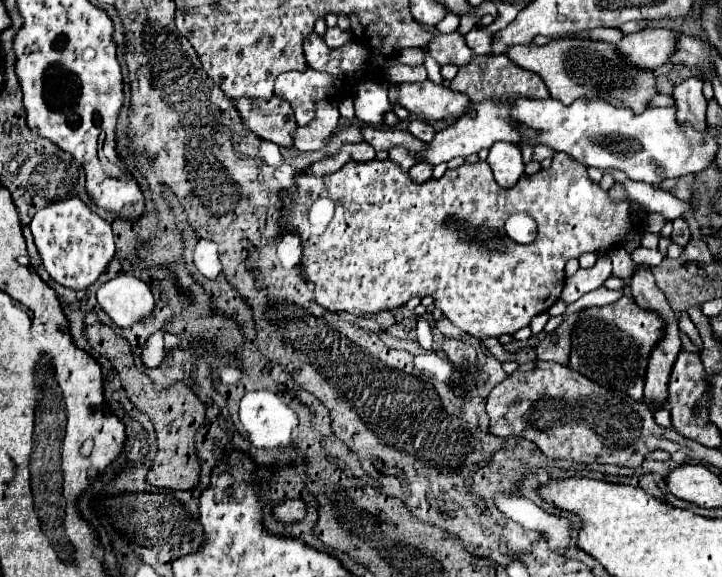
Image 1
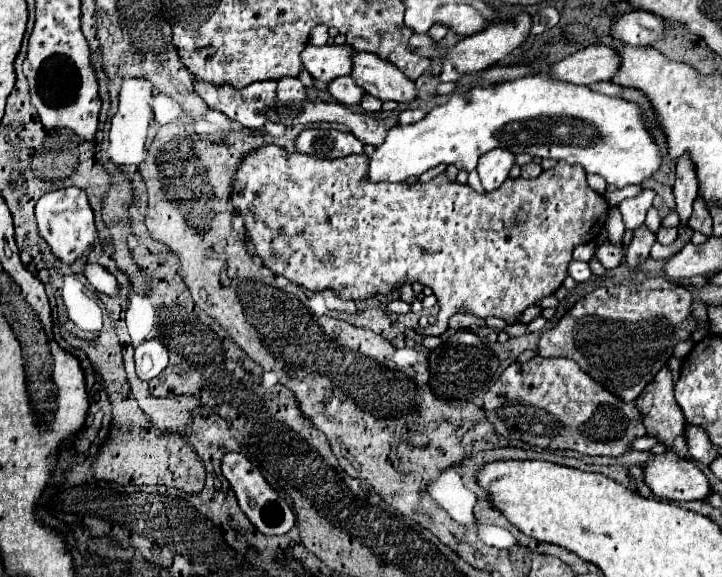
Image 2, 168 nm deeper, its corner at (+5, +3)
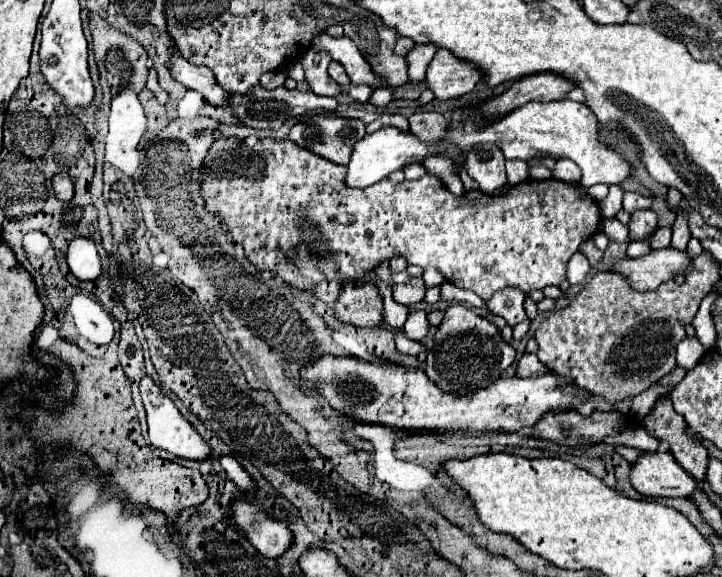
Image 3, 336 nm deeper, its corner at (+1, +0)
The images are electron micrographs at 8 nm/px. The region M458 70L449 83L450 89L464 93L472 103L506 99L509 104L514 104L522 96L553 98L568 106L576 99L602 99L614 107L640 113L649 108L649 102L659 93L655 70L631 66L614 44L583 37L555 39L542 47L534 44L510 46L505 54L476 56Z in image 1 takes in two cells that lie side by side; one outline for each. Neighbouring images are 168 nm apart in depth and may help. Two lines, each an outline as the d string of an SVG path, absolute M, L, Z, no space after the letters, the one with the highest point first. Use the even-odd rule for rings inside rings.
M565 37L555 39L542 47L534 44L510 46L505 50L505 54L517 67L539 74L545 82L550 98L566 106L574 103L576 99L602 99L614 107L640 113L649 108L649 102L659 93L655 70L631 66L614 44L605 41Z
M506 54L476 56L467 65L458 67L458 70L456 77L449 83L450 89L464 93L472 103L506 99L509 104L514 104L519 96L529 99L550 99L549 91L539 74L517 67Z

